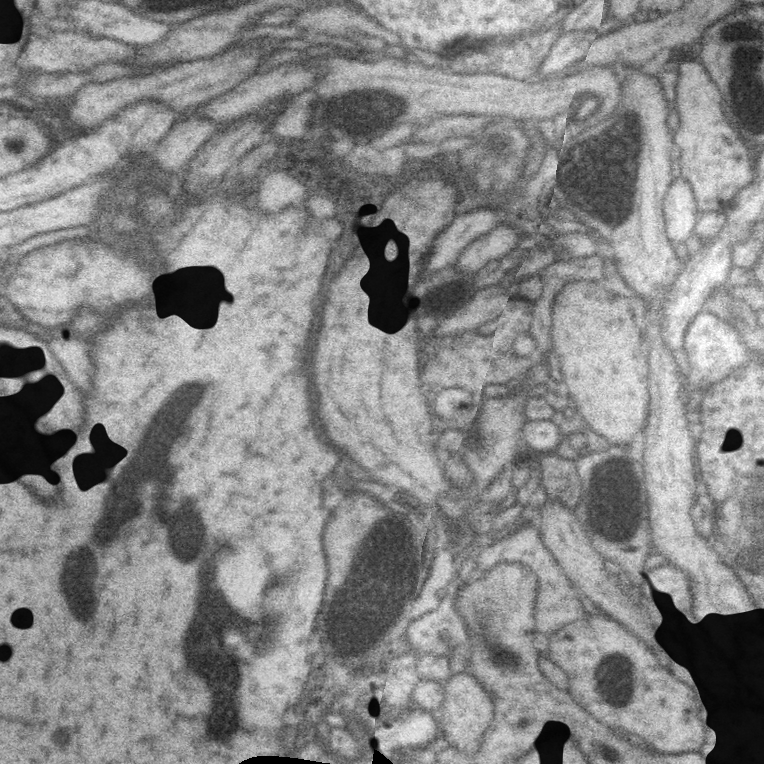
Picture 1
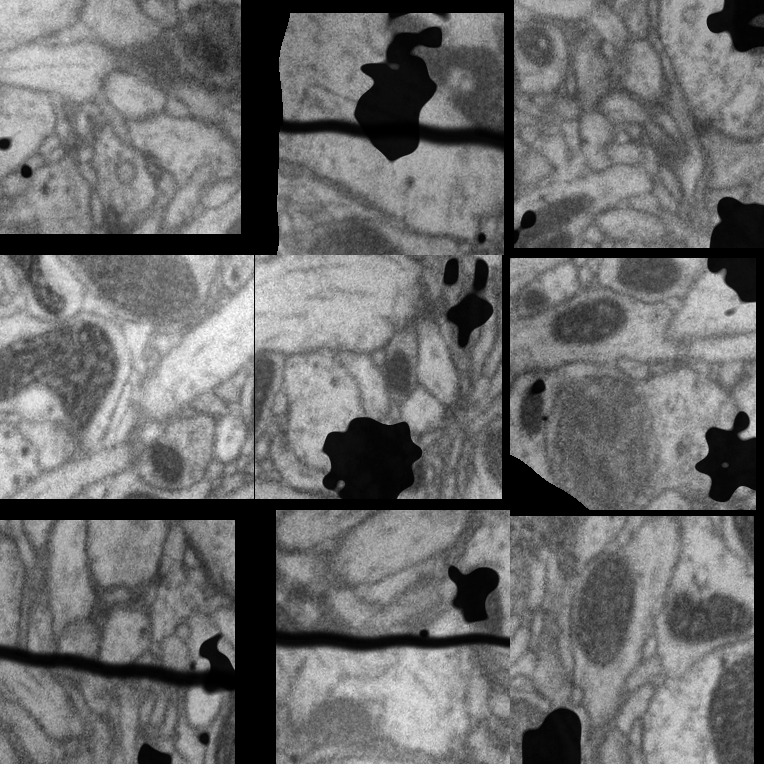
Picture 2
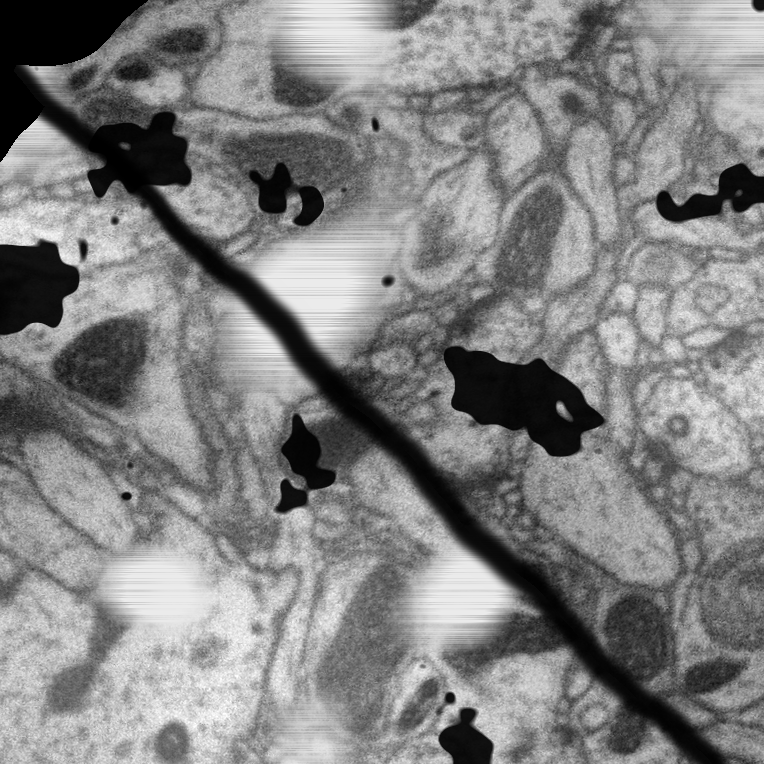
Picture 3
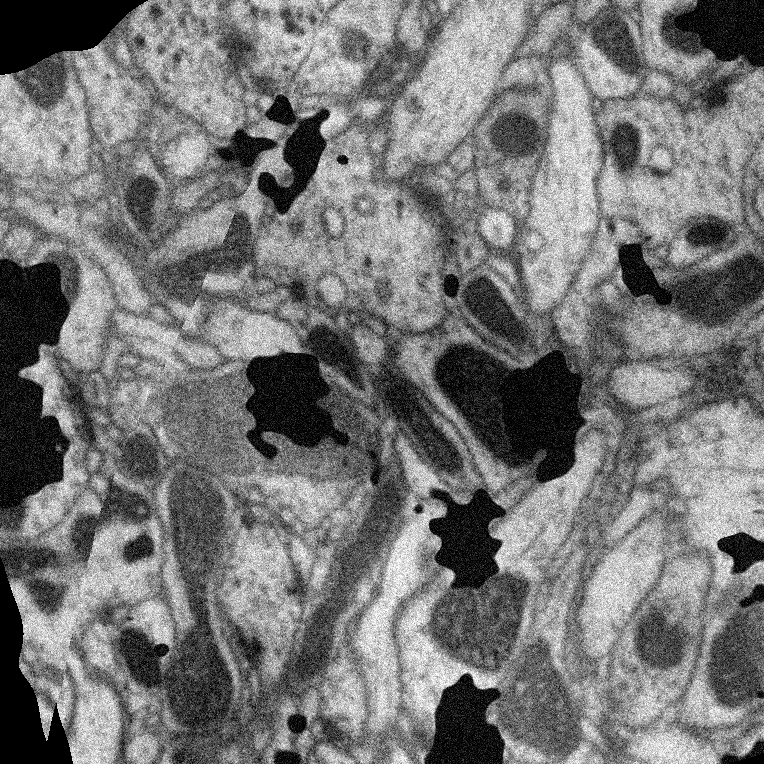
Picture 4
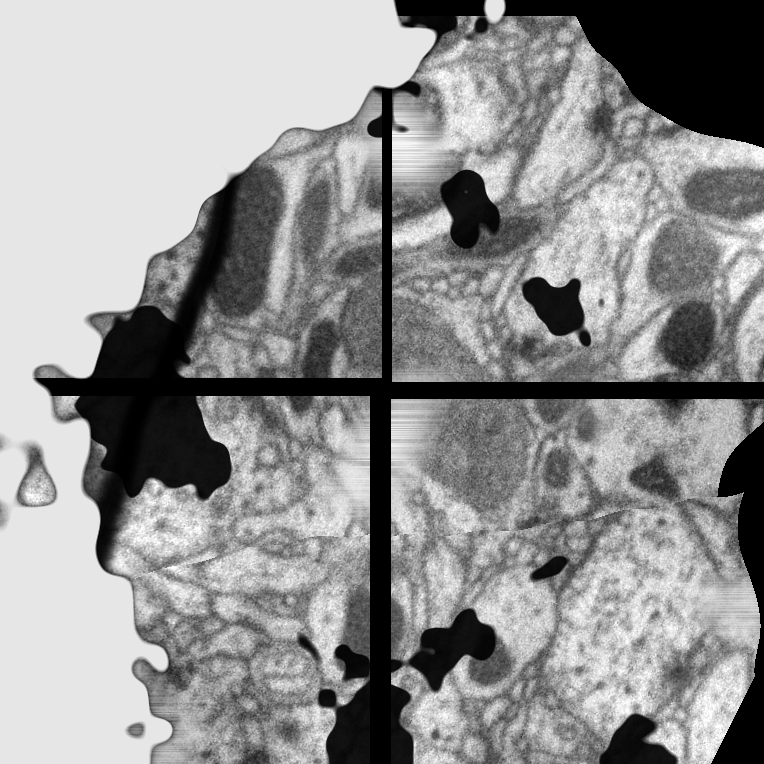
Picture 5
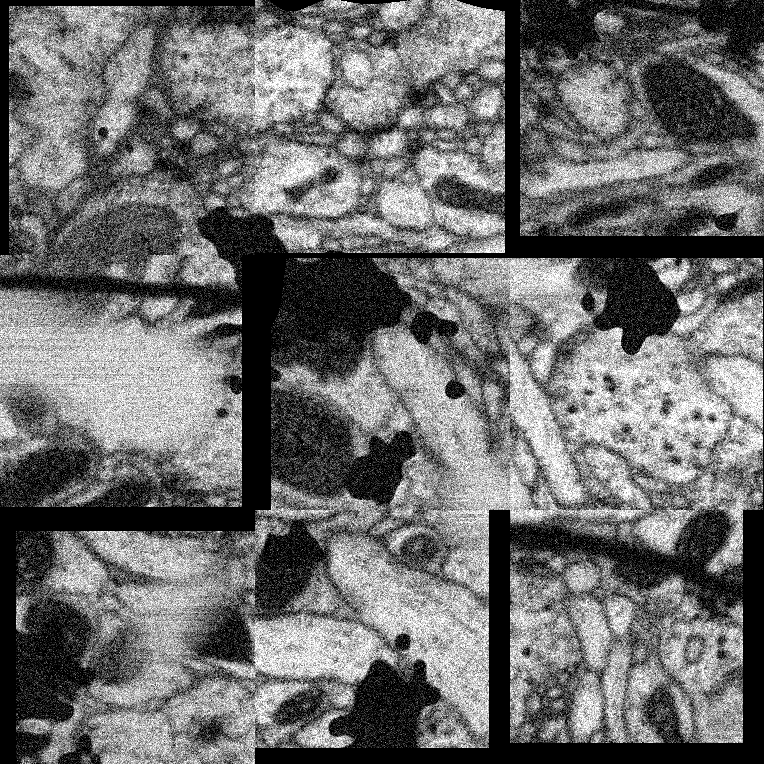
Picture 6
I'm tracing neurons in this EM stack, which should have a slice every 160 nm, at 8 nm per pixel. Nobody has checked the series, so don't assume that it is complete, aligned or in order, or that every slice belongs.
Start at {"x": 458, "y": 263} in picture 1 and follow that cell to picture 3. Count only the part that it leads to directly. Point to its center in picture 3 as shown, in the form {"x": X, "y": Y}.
{"x": 395, "y": 361}

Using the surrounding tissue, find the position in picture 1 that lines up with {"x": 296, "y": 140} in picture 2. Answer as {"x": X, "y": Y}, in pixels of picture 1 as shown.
{"x": 252, "y": 714}

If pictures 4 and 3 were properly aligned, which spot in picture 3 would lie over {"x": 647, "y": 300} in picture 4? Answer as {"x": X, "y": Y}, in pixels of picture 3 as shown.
{"x": 375, "y": 625}

